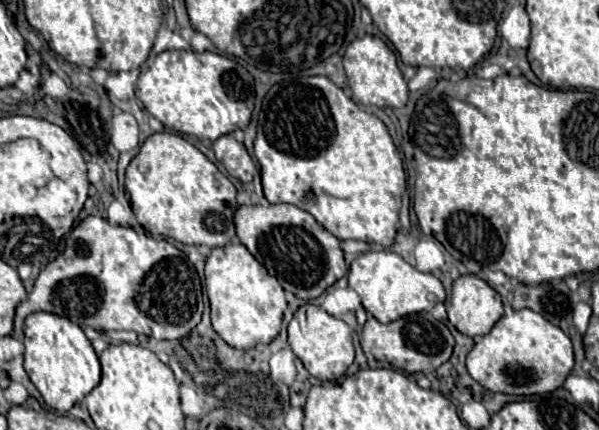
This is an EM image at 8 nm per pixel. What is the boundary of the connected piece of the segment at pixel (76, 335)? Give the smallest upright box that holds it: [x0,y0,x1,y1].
[25,312,101,412]

